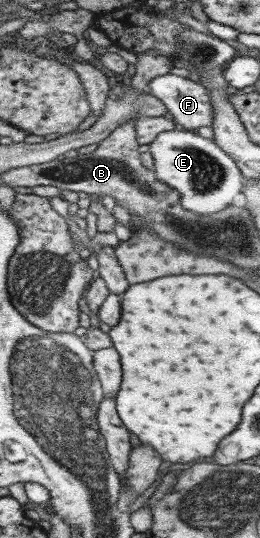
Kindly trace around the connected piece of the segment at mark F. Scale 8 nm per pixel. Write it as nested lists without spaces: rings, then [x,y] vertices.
[[[167,73],[153,78],[149,87],[151,87],[152,94],[164,104],[167,116],[172,119],[178,128],[194,131],[196,128],[201,128],[201,126],[211,127],[213,109],[211,109],[211,103],[209,103],[209,93],[194,78]]]

